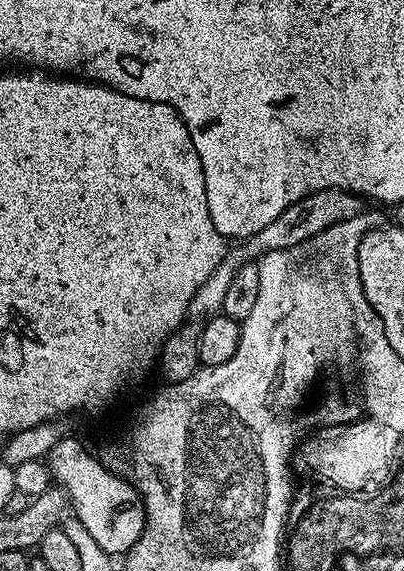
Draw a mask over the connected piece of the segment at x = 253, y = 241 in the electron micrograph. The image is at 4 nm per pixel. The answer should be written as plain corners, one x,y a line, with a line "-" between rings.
324,190
315,192
311,196
303,196
303,200
291,204
291,208
287,208
287,212
275,216
275,220
271,220
271,224
267,224
267,228
263,228
263,232
255,232
250,238
230,245
222,253
215,272
211,272
211,276
207,276
207,280
203,280
203,284
199,284
195,296
189,301
188,317
193,320
208,320
220,314
223,296
227,296
227,288
231,285
231,280
235,280
235,272
239,272
239,268
243,268
246,264
256,263
261,255
267,252
286,250
292,246
303,244
308,238
314,238
317,233
331,227
331,224
348,220
362,210
362,199
346,190

